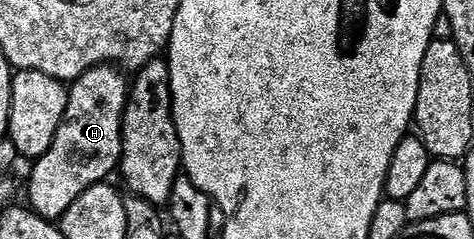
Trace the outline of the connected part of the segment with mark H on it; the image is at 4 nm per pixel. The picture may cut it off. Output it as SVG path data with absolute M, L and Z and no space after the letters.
M102 64L83 72L68 87L69 99L65 109L65 121L62 122L59 132L55 132L55 140L51 148L43 157L32 163L33 171L29 174L29 202L34 214L47 221L56 223L87 192L87 188L102 185L109 173L116 171L121 165L121 153L123 152L123 116L125 106L129 103L130 79L125 79L124 69L113 64Z

